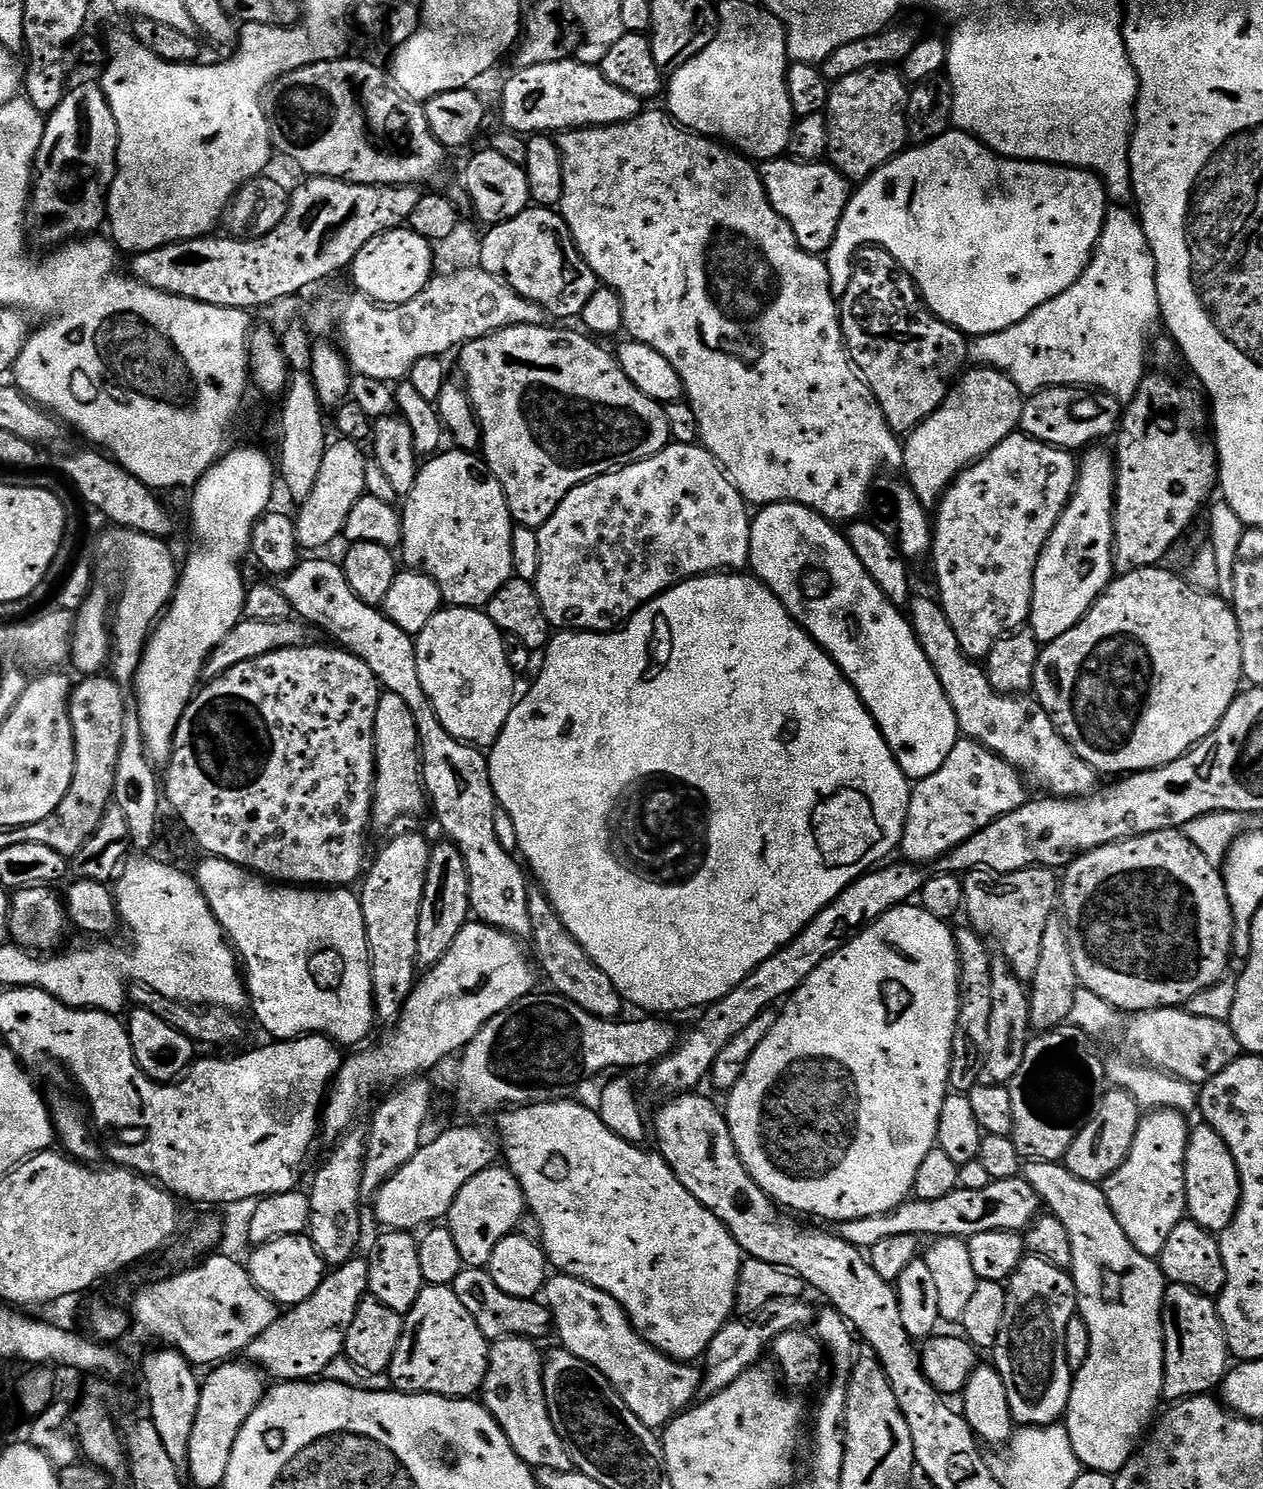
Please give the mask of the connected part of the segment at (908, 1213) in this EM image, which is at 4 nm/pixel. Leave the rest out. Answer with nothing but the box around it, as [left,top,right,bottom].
[834,1176,1041,1250]

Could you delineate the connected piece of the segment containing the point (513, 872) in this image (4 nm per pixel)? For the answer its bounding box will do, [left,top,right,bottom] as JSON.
[278,559,531,938]

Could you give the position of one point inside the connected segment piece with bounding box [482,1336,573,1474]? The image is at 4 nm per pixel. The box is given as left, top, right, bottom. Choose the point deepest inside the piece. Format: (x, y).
(513, 1393)

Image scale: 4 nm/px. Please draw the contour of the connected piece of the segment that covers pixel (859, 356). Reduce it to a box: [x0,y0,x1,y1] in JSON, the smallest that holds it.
[839,250,969,434]

